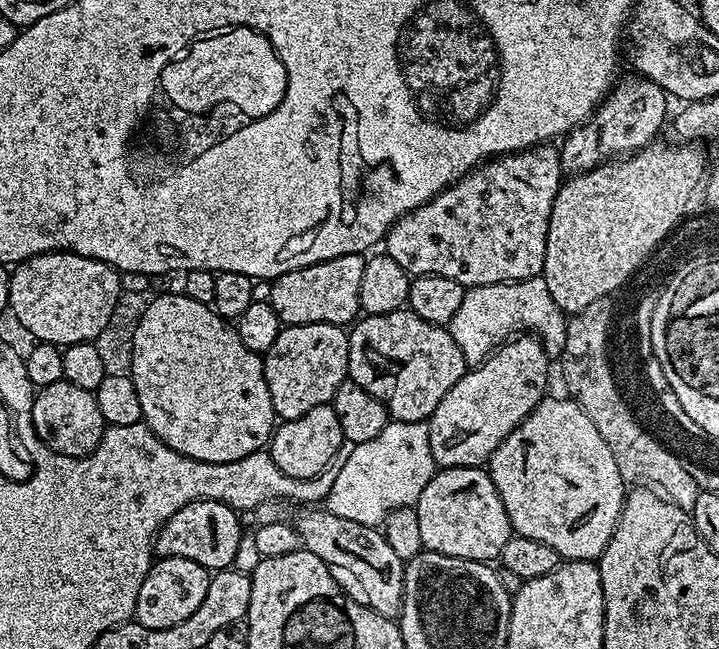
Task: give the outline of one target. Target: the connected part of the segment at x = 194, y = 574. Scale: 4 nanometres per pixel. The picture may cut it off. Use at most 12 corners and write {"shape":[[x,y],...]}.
{"shape":[[157,559],[138,590],[135,623],[178,626],[202,606],[209,569]]}

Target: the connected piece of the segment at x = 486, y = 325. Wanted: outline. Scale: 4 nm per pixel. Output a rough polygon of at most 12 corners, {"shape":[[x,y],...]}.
{"shape":[[543,275],[467,289],[446,327],[468,366],[514,334],[559,357],[568,329]]}

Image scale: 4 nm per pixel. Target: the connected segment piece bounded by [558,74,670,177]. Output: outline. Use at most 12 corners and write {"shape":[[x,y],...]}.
{"shape":[[621,75],[559,145],[565,177],[659,137],[670,97]]}

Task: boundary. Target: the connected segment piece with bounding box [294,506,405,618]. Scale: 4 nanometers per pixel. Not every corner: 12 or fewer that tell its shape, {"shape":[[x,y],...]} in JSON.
{"shape":[[301,511],[307,551],[344,571],[354,599],[399,617],[405,561],[379,527]]}

